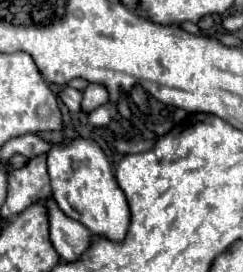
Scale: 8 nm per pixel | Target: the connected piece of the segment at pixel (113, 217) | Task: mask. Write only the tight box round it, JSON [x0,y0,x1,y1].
[47,138,129,242]

